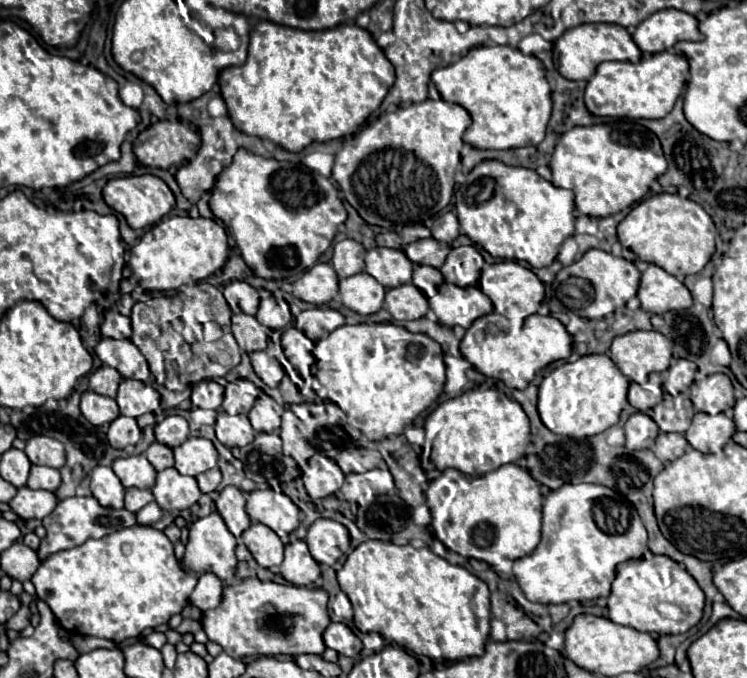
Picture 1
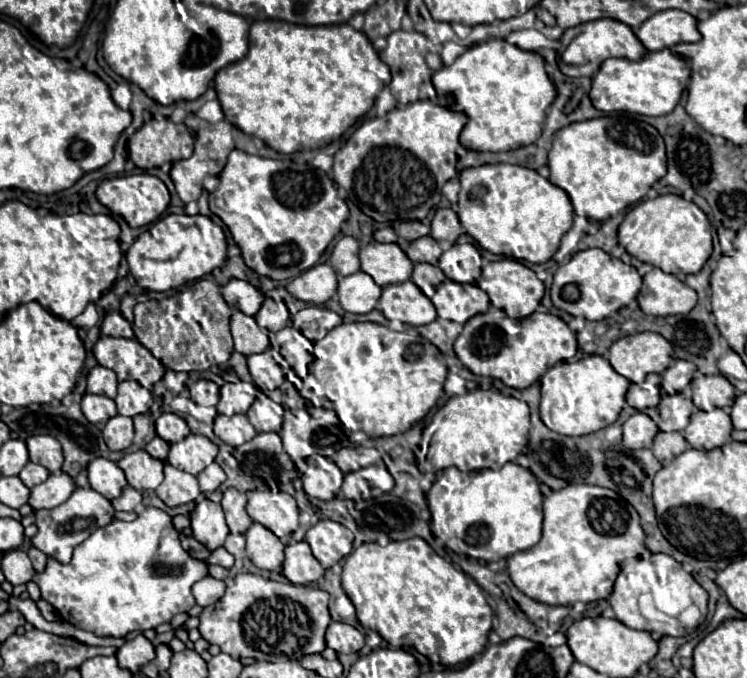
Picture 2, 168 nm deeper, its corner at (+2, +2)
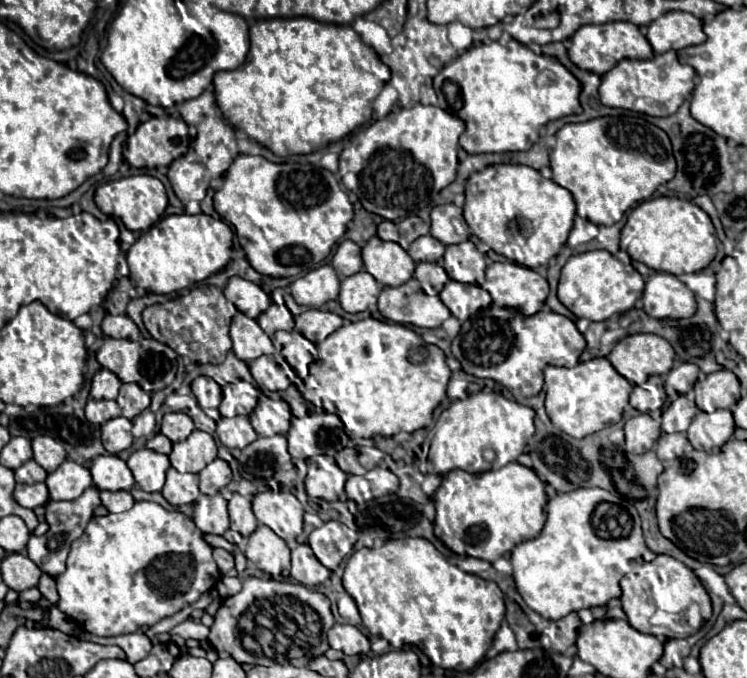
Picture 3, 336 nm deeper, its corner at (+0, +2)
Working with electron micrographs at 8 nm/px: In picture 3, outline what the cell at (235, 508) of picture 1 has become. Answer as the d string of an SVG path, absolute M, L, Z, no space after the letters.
M233 493L229 499L229 517L231 529L239 531L243 537L249 537L257 529L257 519L251 511L251 501L239 493Z

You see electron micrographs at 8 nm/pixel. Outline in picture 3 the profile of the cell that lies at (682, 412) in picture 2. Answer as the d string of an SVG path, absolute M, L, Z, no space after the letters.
M679 395L665 411L663 411L663 423L661 429L665 433L677 433L687 431L691 419L697 413L697 405L693 401L693 395Z

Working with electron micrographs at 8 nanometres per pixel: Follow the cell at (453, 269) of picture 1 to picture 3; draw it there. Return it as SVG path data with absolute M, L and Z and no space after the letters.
M471 241L449 245L445 249L443 267L453 281L481 285L485 281L486 255L479 253Z

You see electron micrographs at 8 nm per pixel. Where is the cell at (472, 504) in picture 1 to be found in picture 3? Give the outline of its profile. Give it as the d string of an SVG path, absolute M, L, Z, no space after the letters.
M521 463L477 475L455 469L443 477L431 499L437 509L434 534L457 555L495 561L521 541L537 537L545 525L545 485L533 469Z

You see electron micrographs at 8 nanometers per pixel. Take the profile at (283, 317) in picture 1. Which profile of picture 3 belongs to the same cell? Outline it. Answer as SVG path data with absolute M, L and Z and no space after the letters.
M271 303L271 307L263 315L259 315L257 323L271 337L279 329L291 331L294 328L294 316L286 305L275 305L275 303Z

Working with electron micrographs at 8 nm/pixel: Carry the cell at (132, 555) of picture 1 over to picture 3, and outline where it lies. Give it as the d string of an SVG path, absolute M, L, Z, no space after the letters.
M137 501L129 511L93 517L85 533L71 543L67 571L57 577L59 609L79 627L97 637L133 633L141 627L151 627L163 617L169 617L183 607L193 605L203 593L211 591L221 573L213 559L213 547L203 539L203 533L181 511L167 511L153 501Z

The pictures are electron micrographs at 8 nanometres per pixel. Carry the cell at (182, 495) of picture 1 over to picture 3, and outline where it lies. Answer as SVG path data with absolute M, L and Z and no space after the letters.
M171 467L167 471L167 483L165 483L161 493L175 507L195 503L201 495L199 479L195 473L179 473L177 469Z

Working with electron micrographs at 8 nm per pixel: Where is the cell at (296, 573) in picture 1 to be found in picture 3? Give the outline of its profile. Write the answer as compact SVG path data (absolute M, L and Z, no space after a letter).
M299 545L297 549L291 551L291 577L299 581L305 587L315 587L321 585L329 579L331 571L315 559L313 551L309 545Z

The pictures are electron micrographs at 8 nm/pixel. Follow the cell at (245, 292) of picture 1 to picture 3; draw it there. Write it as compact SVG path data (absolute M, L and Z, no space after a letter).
M241 277L229 279L229 283L225 287L225 297L241 313L245 313L251 319L257 319L271 305L269 295L259 285L251 283L247 279L241 279Z

